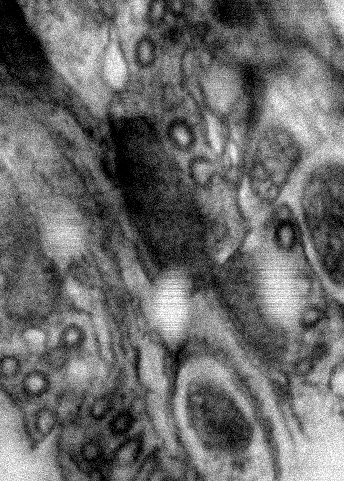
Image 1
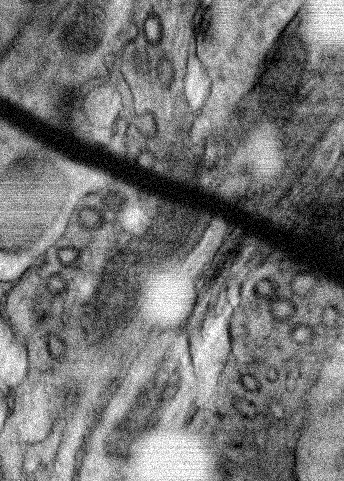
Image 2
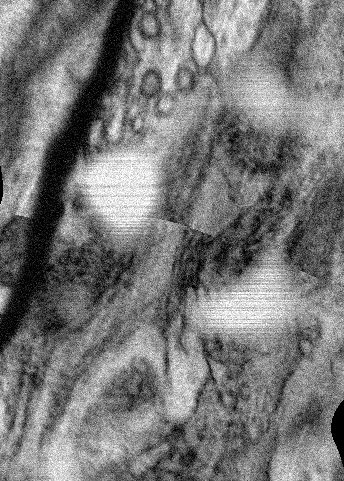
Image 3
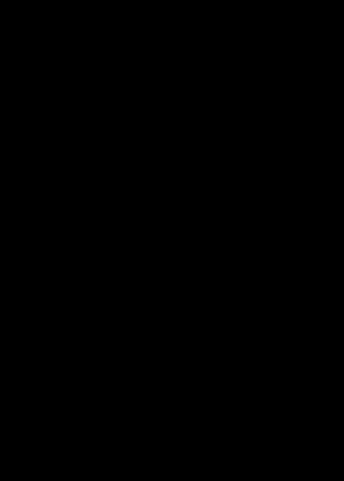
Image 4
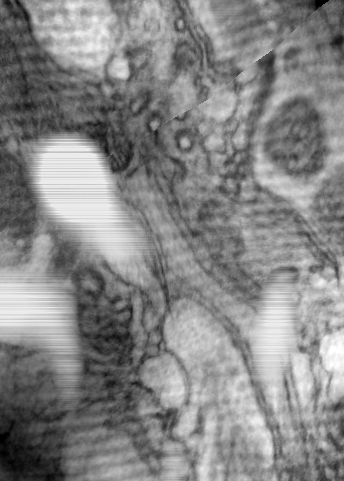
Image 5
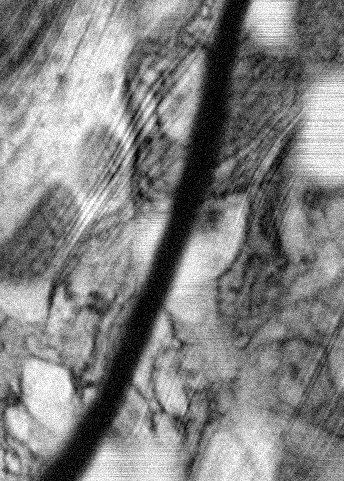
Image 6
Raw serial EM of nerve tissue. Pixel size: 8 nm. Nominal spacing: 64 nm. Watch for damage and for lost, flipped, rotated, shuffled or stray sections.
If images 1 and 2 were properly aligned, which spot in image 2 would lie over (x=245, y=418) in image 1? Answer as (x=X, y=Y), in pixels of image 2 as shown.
(x=111, y=431)

